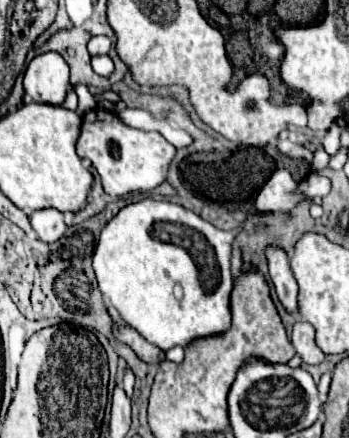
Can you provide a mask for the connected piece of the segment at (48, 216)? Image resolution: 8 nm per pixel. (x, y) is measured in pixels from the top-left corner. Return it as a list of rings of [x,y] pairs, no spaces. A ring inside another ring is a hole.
[[[40,209],[38,213],[32,213],[30,223],[38,239],[44,243],[56,243],[58,239],[64,237],[66,231],[64,215],[58,213],[56,209]]]

